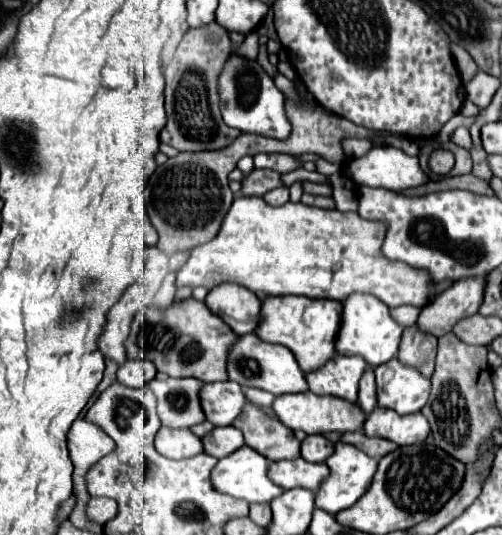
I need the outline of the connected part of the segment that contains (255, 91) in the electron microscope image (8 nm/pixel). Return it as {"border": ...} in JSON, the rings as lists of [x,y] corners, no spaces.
{"border":[[[232,53],[220,73],[220,101],[226,125],[240,129],[242,133],[256,133],[280,141],[288,139],[292,127],[288,125],[284,111],[284,95],[276,89],[272,77],[268,77],[258,63]]]}

